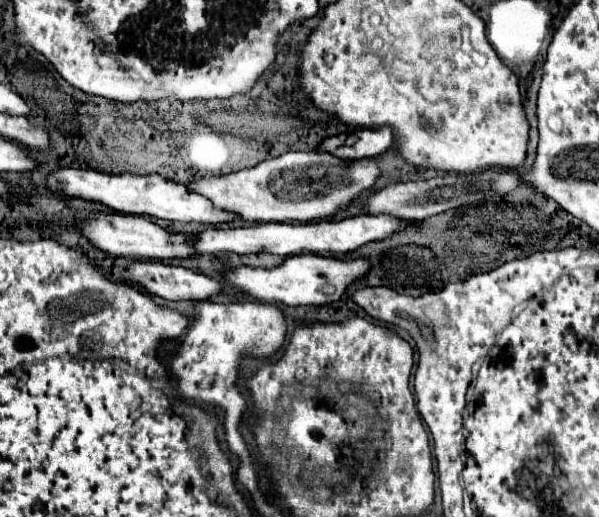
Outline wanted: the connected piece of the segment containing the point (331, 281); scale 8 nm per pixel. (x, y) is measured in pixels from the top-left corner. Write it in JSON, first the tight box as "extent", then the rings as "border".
{"extent":[222,255,372,305],"border":[[[294,255],[288,257],[282,267],[274,269],[252,269],[252,267],[238,267],[226,271],[222,277],[226,283],[246,291],[258,301],[270,303],[286,303],[286,305],[328,305],[338,301],[346,289],[360,279],[366,279],[372,269],[368,259],[334,259],[322,255]]]}

